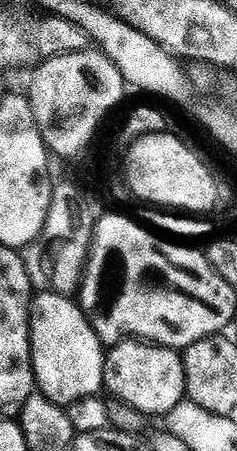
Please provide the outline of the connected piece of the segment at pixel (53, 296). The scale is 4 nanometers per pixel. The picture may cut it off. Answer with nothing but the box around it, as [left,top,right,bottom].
[30,291,104,407]

